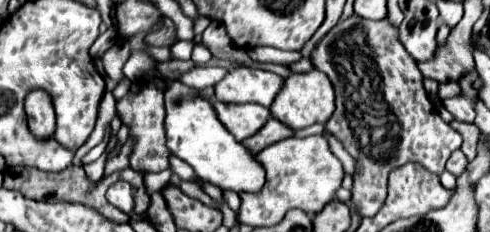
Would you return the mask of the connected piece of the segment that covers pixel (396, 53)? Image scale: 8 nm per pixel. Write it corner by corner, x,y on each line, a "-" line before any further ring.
351,16
325,34
325,38
313,50
311,58
315,68
325,72
335,86
337,110
325,128
343,142
345,150
353,158
357,158
357,172
351,194
361,216
375,216
379,212
387,198
387,180
393,168
399,168
407,162
419,162
429,172
437,176
443,174
447,158
461,148
463,140
457,130
453,130
447,122
441,120
439,112
429,100
429,94
423,88
423,76
415,60
401,46
397,38
397,28
393,28
387,20
373,22
363,20
359,16

